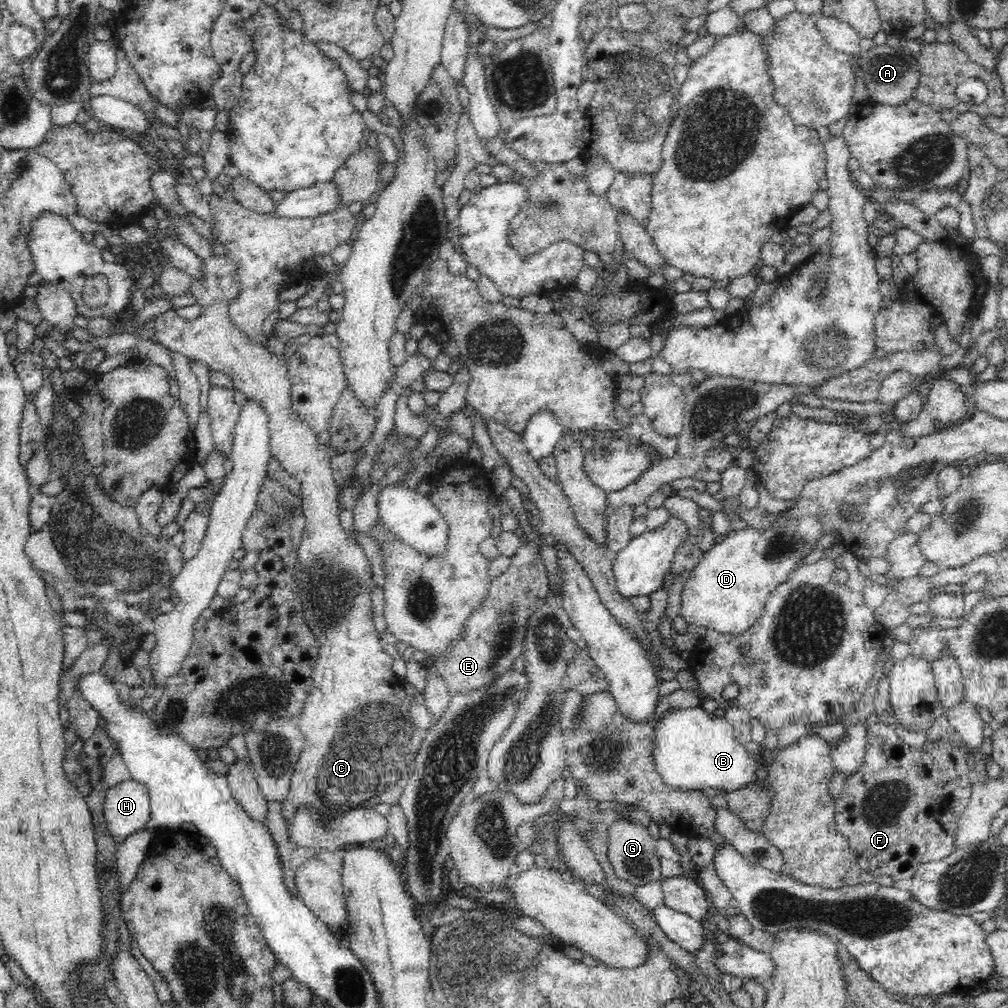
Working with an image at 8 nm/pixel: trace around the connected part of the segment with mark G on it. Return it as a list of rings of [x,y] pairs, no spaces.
[[[628,816],[616,817],[608,825],[608,844],[608,860],[618,878],[627,880],[634,886],[662,880],[661,863],[655,852],[655,839],[650,836],[646,827],[631,821]]]

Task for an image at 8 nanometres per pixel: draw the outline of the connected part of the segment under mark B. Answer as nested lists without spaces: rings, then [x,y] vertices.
[[[699,704],[696,708],[667,713],[656,726],[654,767],[666,785],[689,791],[712,788],[728,794],[748,787],[760,778],[756,772],[765,760],[748,753],[746,746],[736,739],[732,724],[722,715],[712,717],[709,713],[710,705]]]

